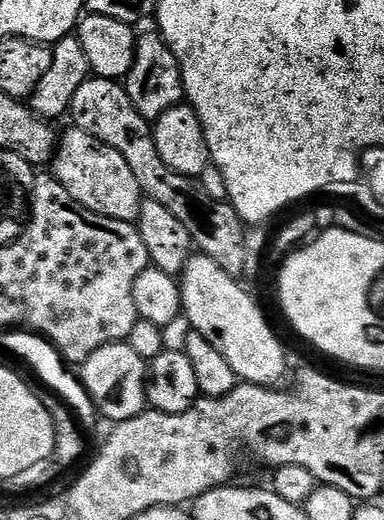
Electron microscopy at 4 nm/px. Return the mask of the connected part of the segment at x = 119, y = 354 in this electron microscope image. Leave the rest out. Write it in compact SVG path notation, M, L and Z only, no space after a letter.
M128 343L99 347L99 351L95 351L79 366L79 376L81 386L93 400L93 405L97 408L98 414L102 418L106 417L109 423L126 421L146 412L145 378L147 376L147 362L139 359L139 355L135 355L135 351L131 351Z

